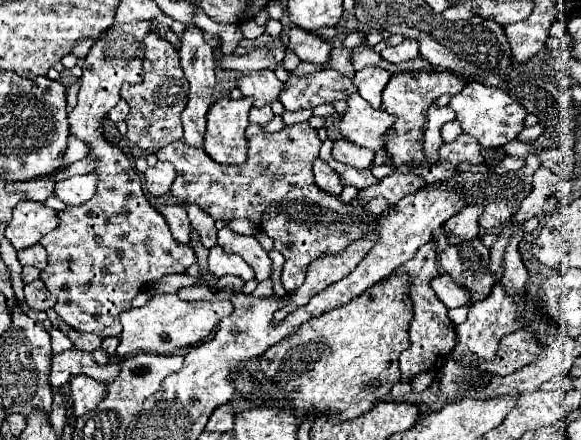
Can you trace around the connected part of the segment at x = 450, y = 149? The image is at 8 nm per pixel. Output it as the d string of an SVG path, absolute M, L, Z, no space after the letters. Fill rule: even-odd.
M461 134L457 140L441 146L441 162L451 162L455 168L459 168L459 164L465 160L473 164L483 162L481 146L477 140L471 140L469 134Z

